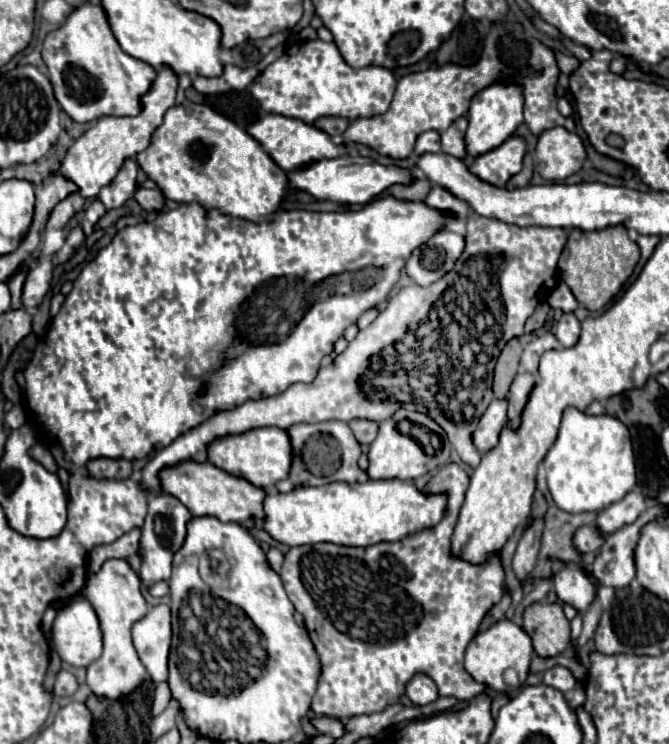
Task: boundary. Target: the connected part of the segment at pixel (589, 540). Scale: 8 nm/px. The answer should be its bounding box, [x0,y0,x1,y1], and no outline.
[573,525,605,553]

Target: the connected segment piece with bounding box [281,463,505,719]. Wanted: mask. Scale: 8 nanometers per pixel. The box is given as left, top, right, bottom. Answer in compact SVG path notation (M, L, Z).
M451 463L443 467L423 489L425 493L447 493L447 515L435 527L409 535L397 543L377 543L371 547L345 547L335 543L315 543L291 547L285 555L281 579L295 609L305 617L305 627L321 659L321 679L313 695L311 709L317 715L347 719L363 713L377 713L397 703L405 685L415 673L427 673L439 687L441 697L471 699L485 691L463 667L463 655L475 637L485 613L503 595L501 559L493 555L485 565L471 565L451 555L451 531L469 487L467 473Z

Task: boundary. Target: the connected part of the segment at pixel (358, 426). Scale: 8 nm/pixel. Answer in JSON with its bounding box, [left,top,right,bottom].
[349,419,377,445]

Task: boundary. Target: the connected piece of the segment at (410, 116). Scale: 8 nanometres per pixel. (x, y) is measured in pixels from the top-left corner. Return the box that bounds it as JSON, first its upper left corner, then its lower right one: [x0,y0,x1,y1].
[343,21,565,159]

